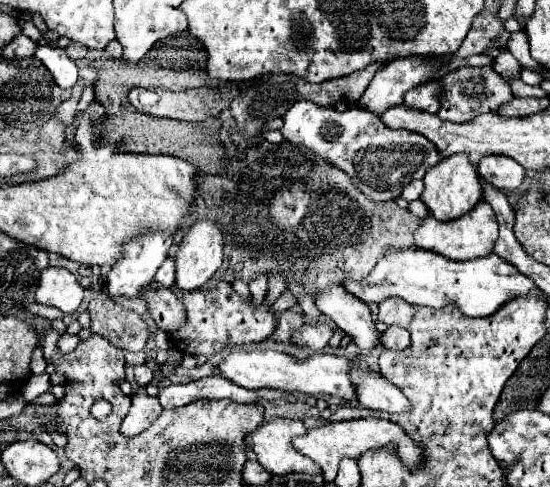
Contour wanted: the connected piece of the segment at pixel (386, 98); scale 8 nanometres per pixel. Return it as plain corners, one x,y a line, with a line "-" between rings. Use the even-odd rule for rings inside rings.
451,55
447,65
439,65
439,63
428,63
423,59
423,57
405,57
405,59
393,59
391,63
385,63
377,73
375,73
375,77
371,79
371,83
369,83
369,87
365,89
365,93
361,95
361,99
357,101
357,105
359,107
363,107
363,109
367,109
367,111
371,111
371,113
375,113
375,115
383,115
389,107
395,107
395,105
401,105
401,99
403,99
403,95
409,91
409,89
413,89
413,87
417,87
417,85
423,85
423,83
429,83
429,81
433,81
433,79
439,79
439,77
443,77
449,71
453,71
462,66
471,66
473,65
491,65
493,63
493,59
491,57
487,57
487,55
473,55
473,57
465,57
458,58
454,55

